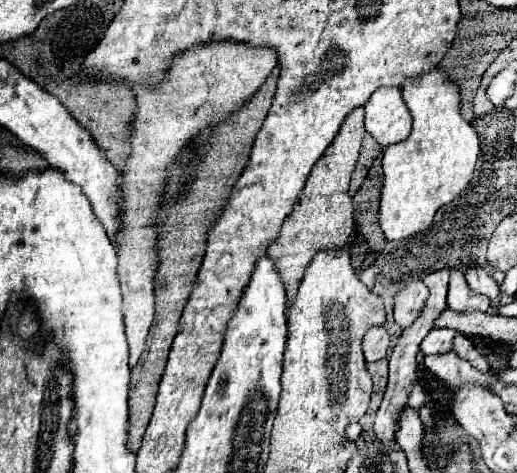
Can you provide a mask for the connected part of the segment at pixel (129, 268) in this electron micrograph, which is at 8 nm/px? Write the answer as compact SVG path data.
M222 39L208 41L172 57L166 77L158 85L132 85L136 111L130 121L130 155L124 161L122 175L122 229L116 233L118 279L122 287L122 311L126 339L130 347L128 365L134 367L144 351L144 341L154 319L154 265L156 231L152 227L158 195L164 187L166 165L178 157L180 149L206 125L228 117L236 107L248 101L278 63L274 47L254 47L244 41Z

